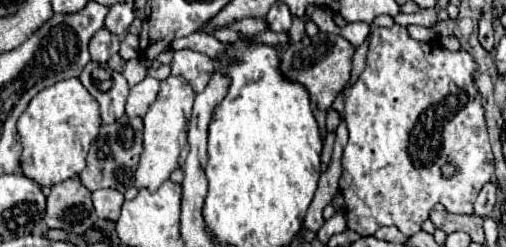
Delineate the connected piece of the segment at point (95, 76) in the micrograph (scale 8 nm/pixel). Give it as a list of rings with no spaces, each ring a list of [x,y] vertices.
[[[90,61],[80,73],[80,81],[100,103],[104,123],[114,123],[118,117],[124,115],[124,105],[130,87],[122,73],[112,71],[108,65]]]

